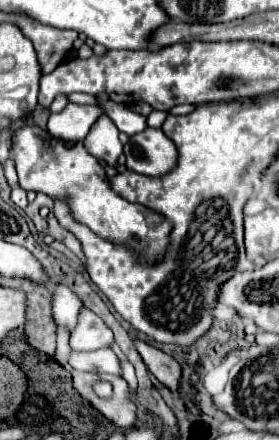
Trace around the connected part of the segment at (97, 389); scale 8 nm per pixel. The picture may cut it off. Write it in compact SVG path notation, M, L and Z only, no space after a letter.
M98 379L92 387L94 387L94 393L96 393L98 397L102 397L102 399L110 399L110 397L114 395L112 383L110 383L110 381L106 381L106 379Z

